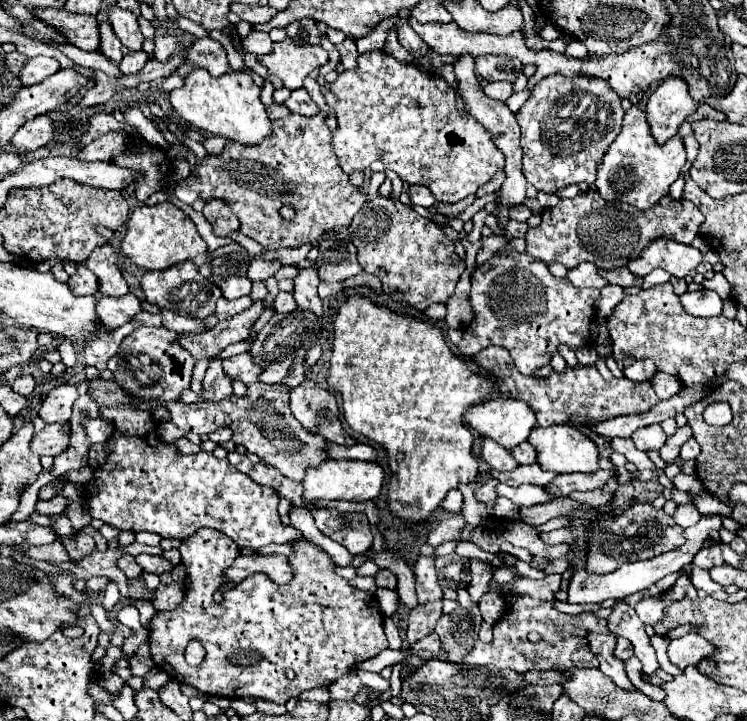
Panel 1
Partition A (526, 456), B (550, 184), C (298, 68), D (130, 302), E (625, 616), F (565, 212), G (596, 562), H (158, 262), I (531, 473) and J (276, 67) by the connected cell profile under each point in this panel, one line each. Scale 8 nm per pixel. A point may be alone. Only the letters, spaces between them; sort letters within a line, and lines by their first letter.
A
B
C J
D
E
F
G
H
I

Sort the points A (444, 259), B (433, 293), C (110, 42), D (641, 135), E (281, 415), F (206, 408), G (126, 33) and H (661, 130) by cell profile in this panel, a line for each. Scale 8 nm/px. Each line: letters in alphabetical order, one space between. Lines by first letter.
A B
C
D
E F
G
H

